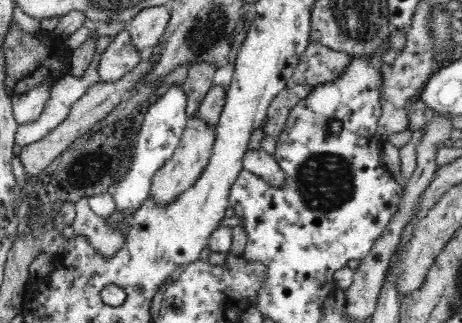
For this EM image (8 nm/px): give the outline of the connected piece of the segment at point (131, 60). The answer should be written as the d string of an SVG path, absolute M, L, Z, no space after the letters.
M127 29L121 30L100 54L98 73L103 83L113 83L129 73L148 51L140 51Z

